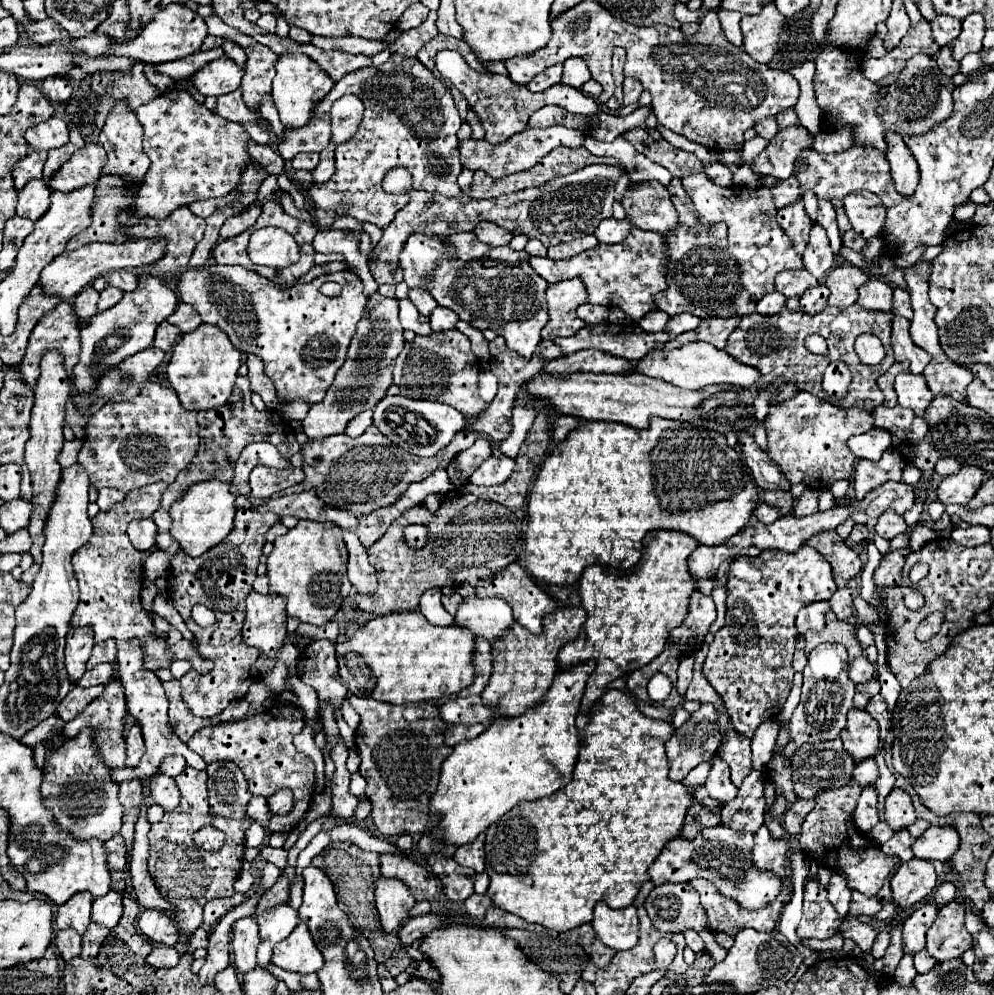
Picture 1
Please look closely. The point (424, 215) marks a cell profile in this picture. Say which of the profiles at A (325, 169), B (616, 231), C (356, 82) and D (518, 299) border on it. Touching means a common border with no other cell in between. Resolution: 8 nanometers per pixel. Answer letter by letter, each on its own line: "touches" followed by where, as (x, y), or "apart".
A: apart
B: touches (599, 223)
C: touches (437, 193)
D: touches (404, 244)

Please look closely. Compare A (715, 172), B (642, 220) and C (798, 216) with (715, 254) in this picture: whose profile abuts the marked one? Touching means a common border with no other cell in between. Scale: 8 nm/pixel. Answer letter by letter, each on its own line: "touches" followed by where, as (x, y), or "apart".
A: touches (715, 181)
B: touches (672, 229)
C: touches (785, 233)

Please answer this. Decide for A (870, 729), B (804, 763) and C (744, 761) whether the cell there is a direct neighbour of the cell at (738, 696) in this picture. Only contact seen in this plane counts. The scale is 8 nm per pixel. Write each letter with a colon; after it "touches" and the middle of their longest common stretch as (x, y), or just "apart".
A: apart
B: apart
C: touches (741, 734)

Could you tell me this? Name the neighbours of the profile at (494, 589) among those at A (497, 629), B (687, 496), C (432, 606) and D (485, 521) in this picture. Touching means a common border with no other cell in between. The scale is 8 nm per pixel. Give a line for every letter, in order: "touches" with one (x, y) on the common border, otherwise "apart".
A: touches (503, 600)
B: touches (528, 573)
C: apart
D: touches (497, 573)

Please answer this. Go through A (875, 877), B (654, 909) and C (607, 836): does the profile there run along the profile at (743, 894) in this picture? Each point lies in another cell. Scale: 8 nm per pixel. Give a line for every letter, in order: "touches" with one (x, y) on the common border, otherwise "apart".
A: apart
B: touches (670, 882)
C: touches (658, 856)

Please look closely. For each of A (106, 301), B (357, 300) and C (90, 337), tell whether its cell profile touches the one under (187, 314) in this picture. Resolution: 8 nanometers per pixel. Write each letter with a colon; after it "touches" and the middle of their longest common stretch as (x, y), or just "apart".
A: apart
B: touches (193, 308)
C: touches (173, 311)

